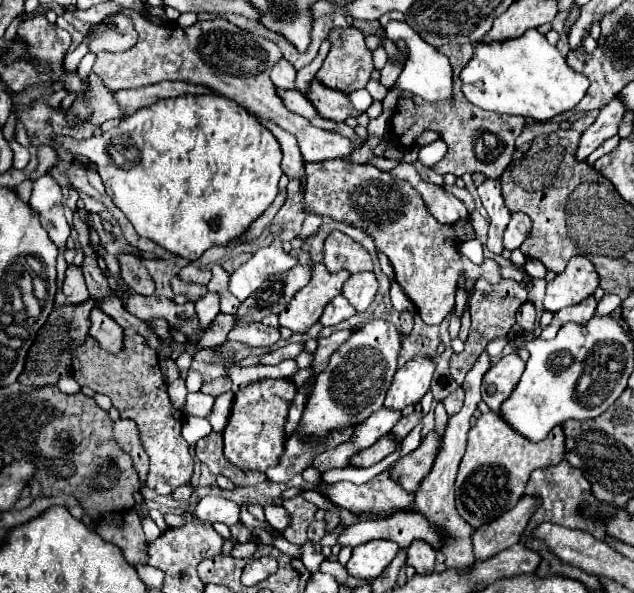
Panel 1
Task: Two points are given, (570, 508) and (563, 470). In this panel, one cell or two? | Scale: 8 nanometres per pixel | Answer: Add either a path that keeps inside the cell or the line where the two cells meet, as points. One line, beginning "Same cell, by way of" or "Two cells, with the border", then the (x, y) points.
Same cell, by way of (576, 488)

